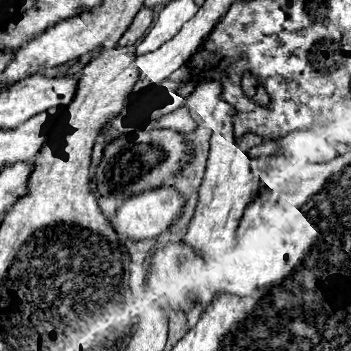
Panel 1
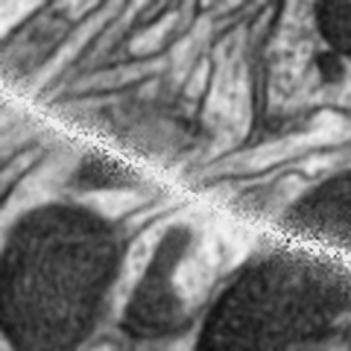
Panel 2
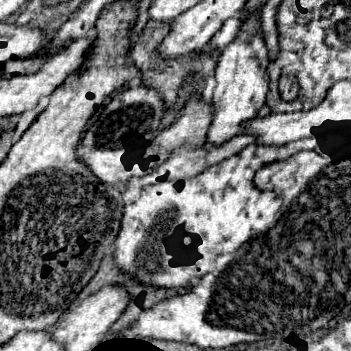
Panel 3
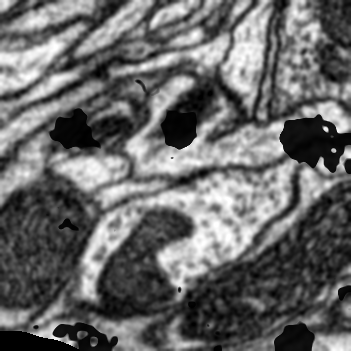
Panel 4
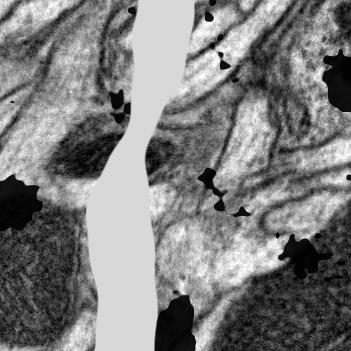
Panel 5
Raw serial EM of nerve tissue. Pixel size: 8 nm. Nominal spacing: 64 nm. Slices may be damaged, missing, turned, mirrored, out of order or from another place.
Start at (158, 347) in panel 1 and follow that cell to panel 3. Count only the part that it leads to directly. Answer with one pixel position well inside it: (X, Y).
(83, 329)

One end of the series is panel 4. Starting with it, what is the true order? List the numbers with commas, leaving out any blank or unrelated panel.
4, 2, 3, 5, 1

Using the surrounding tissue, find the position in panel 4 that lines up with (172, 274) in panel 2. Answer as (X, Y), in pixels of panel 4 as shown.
(152, 253)

